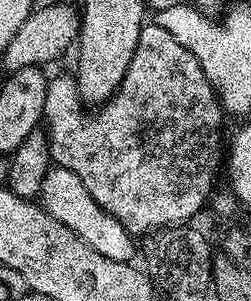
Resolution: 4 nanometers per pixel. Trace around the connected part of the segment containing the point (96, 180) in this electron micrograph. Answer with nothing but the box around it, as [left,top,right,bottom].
[43,24,225,236]

